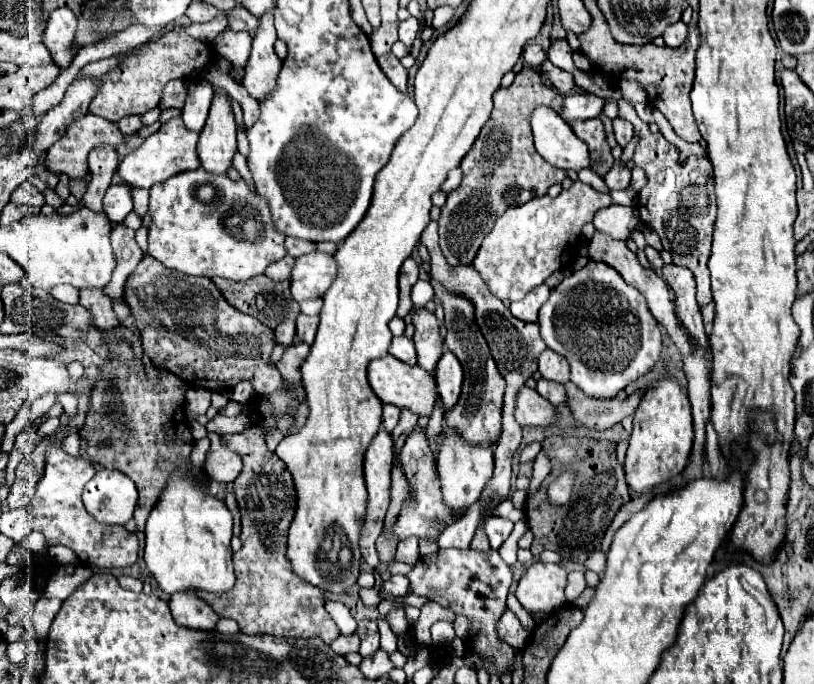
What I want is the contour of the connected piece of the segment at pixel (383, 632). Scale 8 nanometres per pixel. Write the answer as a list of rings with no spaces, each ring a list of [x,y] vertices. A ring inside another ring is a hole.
[[[379,619],[377,625],[380,633],[380,647],[391,654],[397,650],[397,636],[391,631],[385,619]]]

